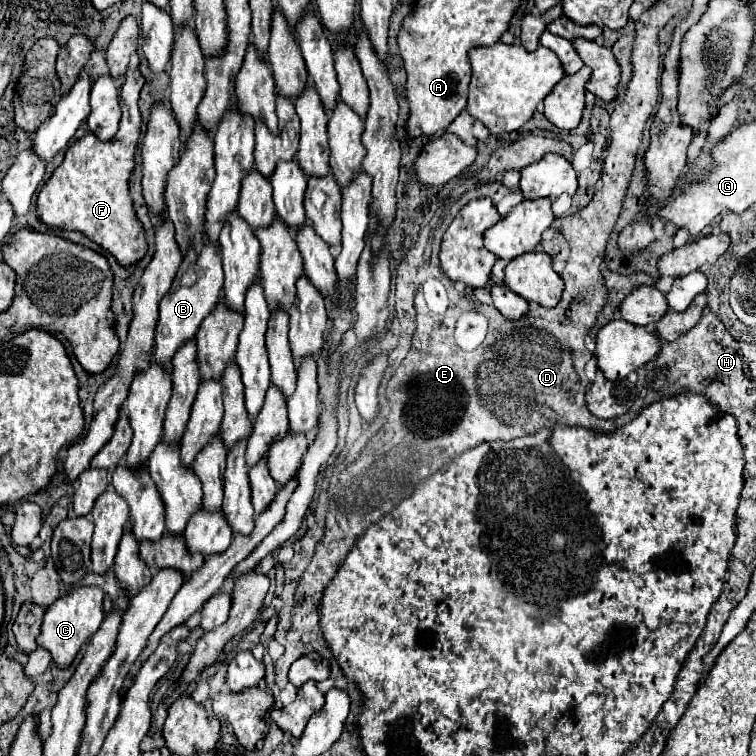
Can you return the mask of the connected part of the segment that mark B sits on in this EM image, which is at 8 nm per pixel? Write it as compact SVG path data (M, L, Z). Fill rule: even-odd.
M207 242L199 254L195 250L189 250L179 266L171 290L163 296L159 304L159 322L155 328L155 364L159 364L165 370L171 370L171 360L175 352L197 336L201 322L215 310L221 290L223 290L221 256L217 250L213 250L213 244Z

